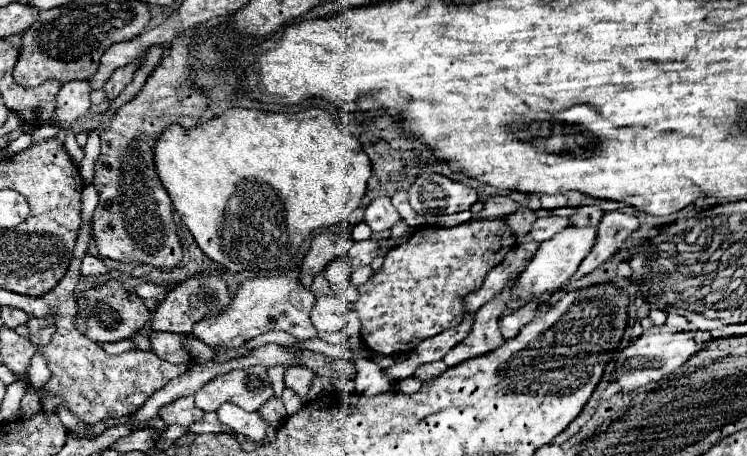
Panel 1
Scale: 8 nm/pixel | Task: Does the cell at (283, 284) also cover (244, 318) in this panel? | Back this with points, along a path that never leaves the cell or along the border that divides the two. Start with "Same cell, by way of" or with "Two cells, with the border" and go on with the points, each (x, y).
Same cell, by way of (245, 318)

